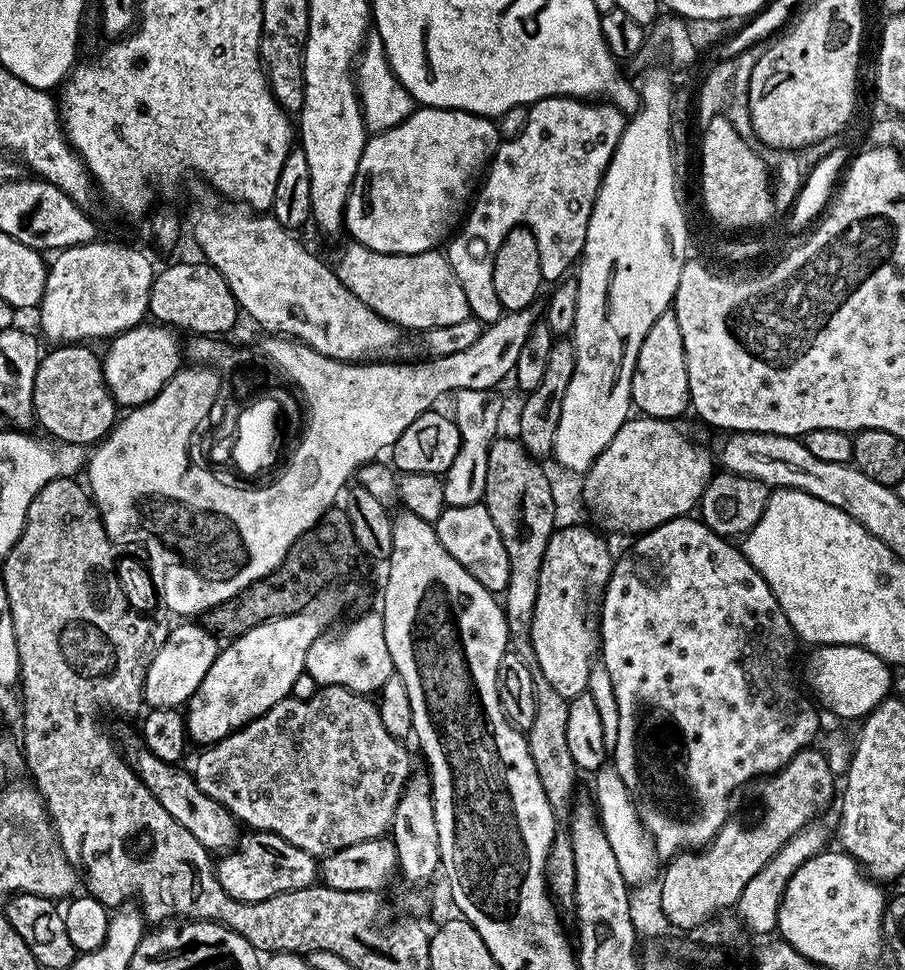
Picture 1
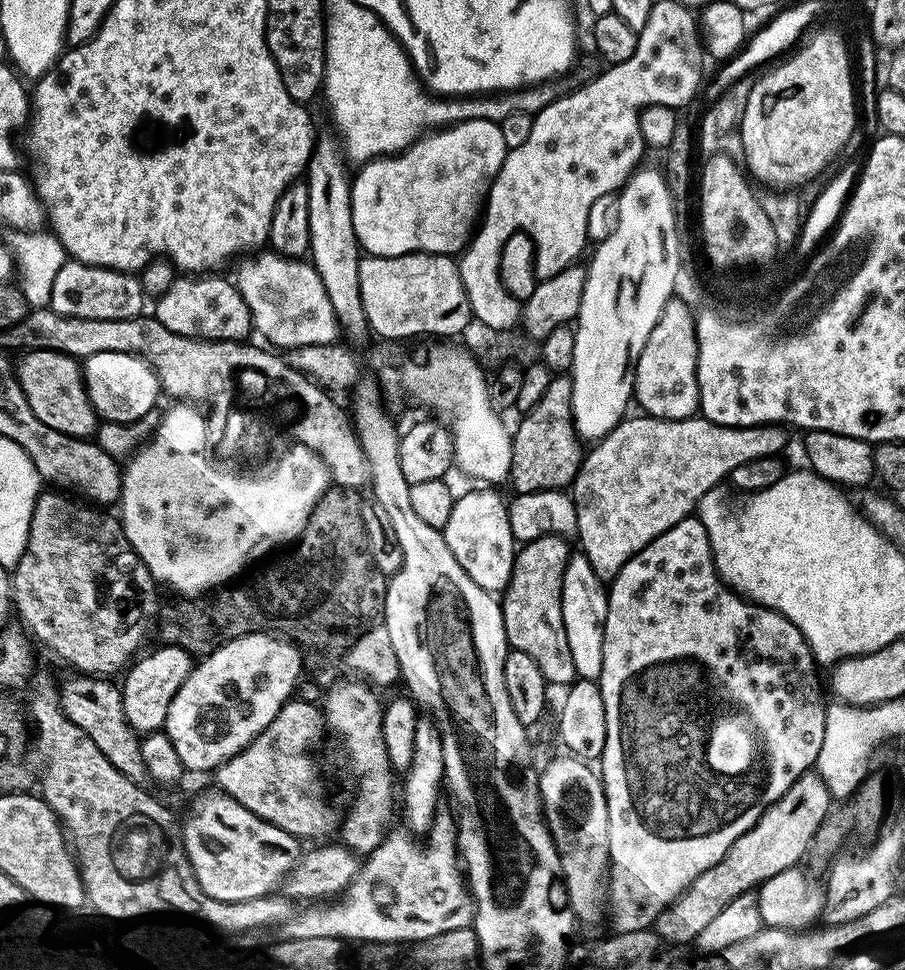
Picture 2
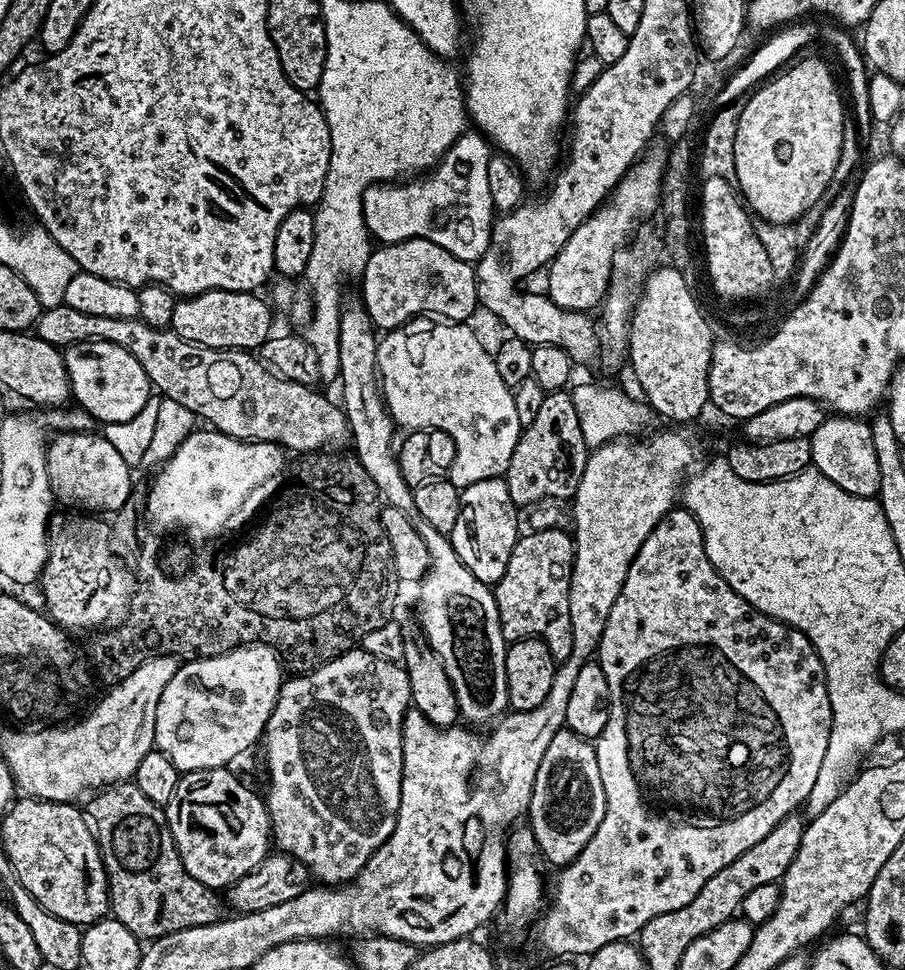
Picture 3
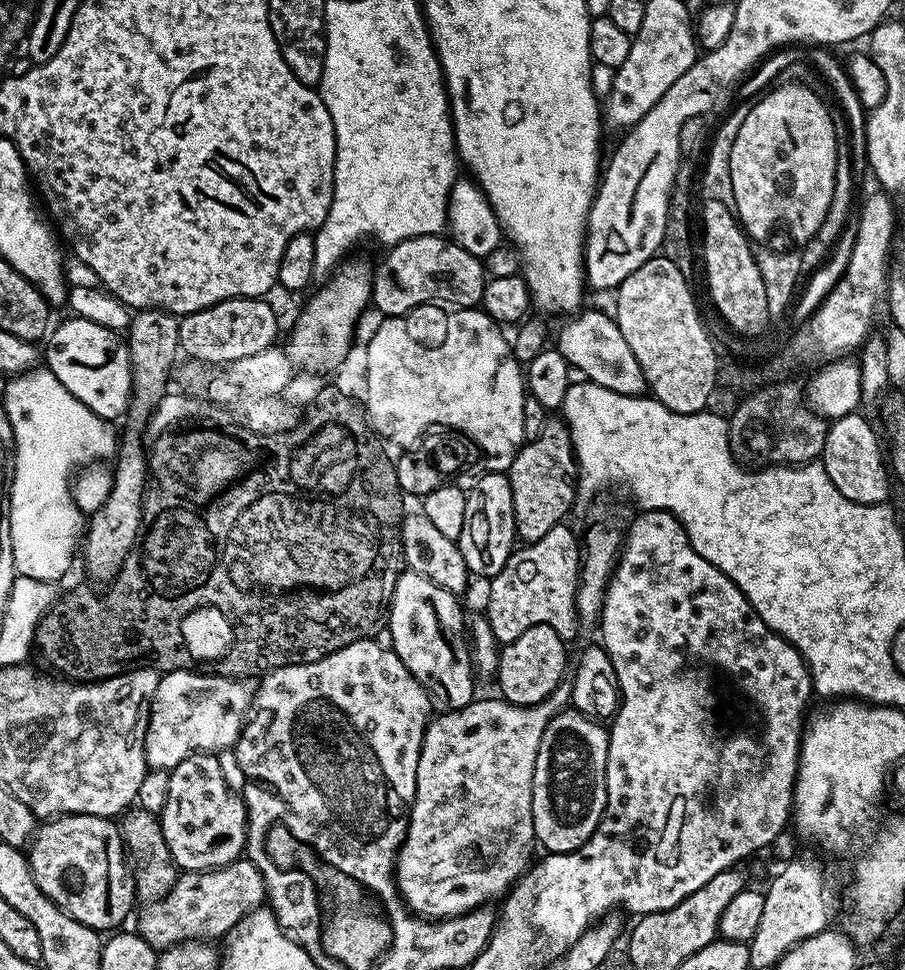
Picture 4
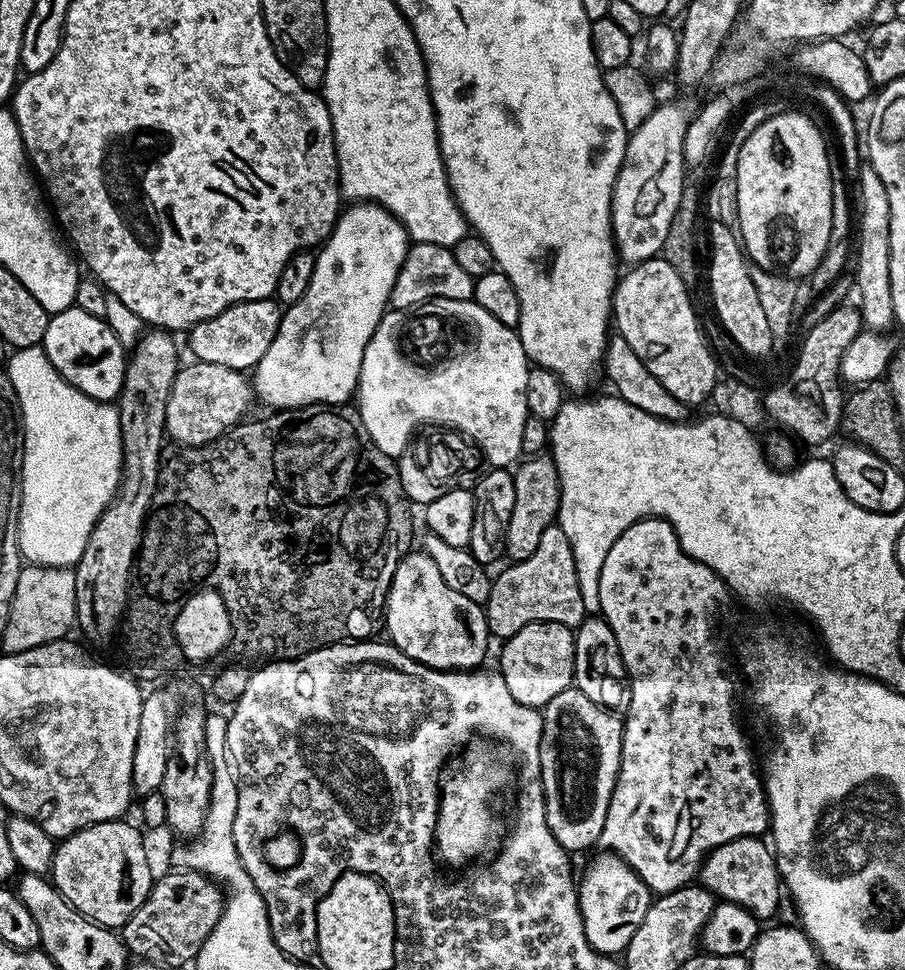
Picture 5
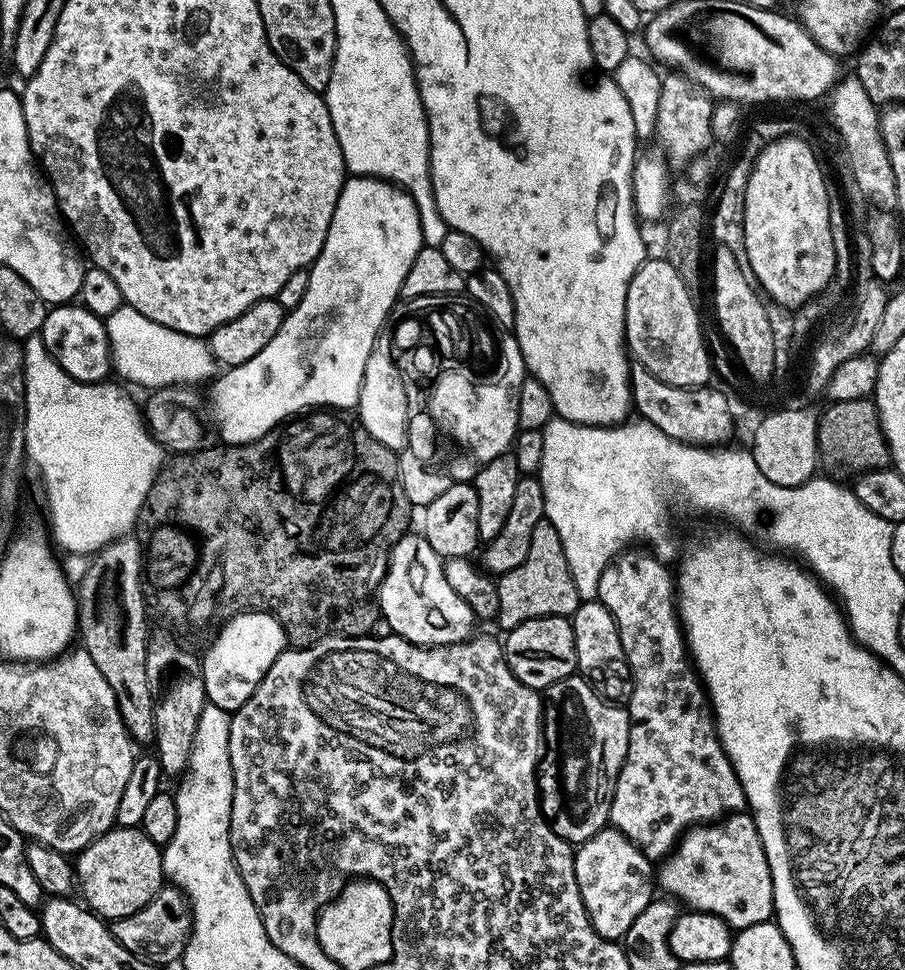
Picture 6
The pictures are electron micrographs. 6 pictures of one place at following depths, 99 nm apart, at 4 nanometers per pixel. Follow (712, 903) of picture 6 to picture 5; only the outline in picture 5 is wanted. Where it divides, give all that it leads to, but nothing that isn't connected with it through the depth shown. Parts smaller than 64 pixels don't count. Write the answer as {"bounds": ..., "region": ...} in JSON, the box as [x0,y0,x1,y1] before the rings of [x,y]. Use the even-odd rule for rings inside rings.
{"bounds":[698,836,782,922],"region":[[[743,836],[709,852],[700,865],[698,880],[713,896],[729,904],[750,910],[756,919],[768,922],[780,904],[782,881],[776,868],[773,849],[758,836]],[[768,847],[768,848],[767,848]]]}

